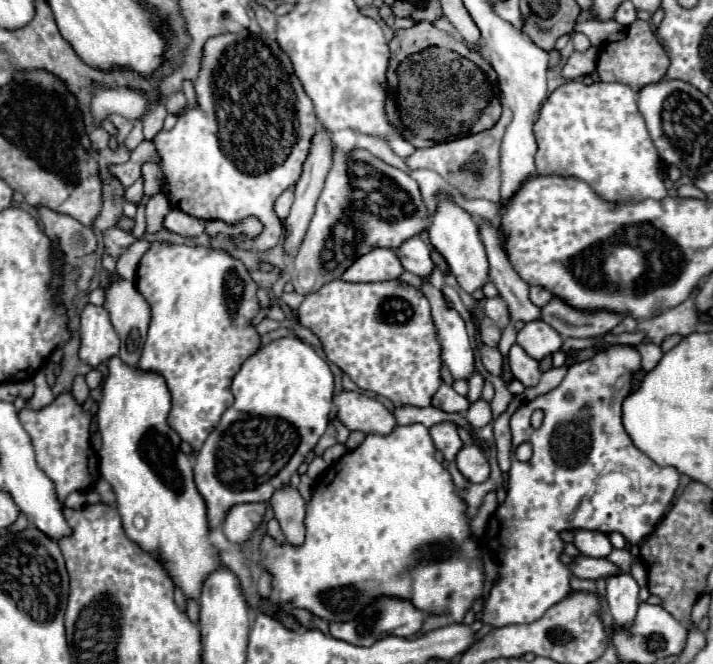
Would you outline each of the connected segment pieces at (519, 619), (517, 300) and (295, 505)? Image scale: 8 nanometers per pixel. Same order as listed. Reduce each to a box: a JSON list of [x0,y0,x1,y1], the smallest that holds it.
[[481,344,679,628],[479,224,541,322],[269,486,305,546]]

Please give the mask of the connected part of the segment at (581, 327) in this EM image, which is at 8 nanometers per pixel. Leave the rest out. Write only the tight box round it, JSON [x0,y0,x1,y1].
[543,298,621,338]

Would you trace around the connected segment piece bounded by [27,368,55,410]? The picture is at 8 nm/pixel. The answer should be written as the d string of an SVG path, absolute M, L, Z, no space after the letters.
M41 368L41 370L33 376L33 384L35 384L35 394L33 394L33 398L27 400L27 408L29 408L29 410L43 410L45 406L49 406L49 404L55 400L51 388L49 388L47 382L45 382L45 368Z

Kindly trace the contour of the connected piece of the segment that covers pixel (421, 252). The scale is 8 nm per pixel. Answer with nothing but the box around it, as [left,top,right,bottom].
[395,238,435,280]

